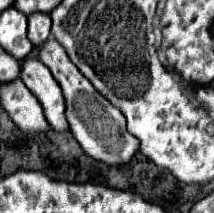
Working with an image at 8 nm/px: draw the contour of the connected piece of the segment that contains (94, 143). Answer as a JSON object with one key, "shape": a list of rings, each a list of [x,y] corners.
{"shape":[[[47,40],[39,46],[39,60],[51,70],[53,78],[59,82],[59,86],[63,90],[65,116],[67,116],[69,128],[71,128],[75,140],[81,144],[81,148],[91,158],[97,158],[111,166],[129,162],[133,158],[133,154],[137,152],[137,140],[127,132],[125,116],[117,108],[109,106],[109,100],[105,100],[105,96],[97,94],[97,90],[75,68],[75,64],[69,60],[65,48],[61,48],[57,40]]]}

